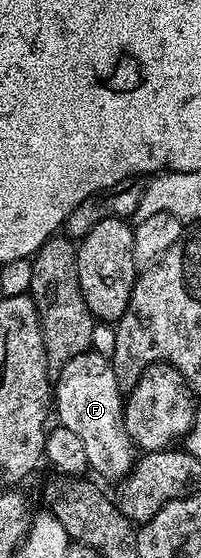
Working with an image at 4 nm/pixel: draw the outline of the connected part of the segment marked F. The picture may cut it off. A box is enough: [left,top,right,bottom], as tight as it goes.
[51,352,135,480]

